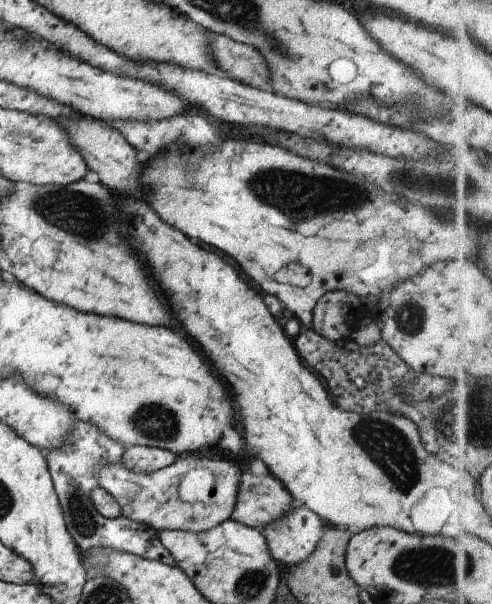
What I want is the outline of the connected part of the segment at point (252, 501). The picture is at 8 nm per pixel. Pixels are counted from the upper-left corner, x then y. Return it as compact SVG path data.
M242 472L238 500L233 508L231 520L250 528L263 530L274 520L282 518L294 505L292 496L271 473L252 476Z

